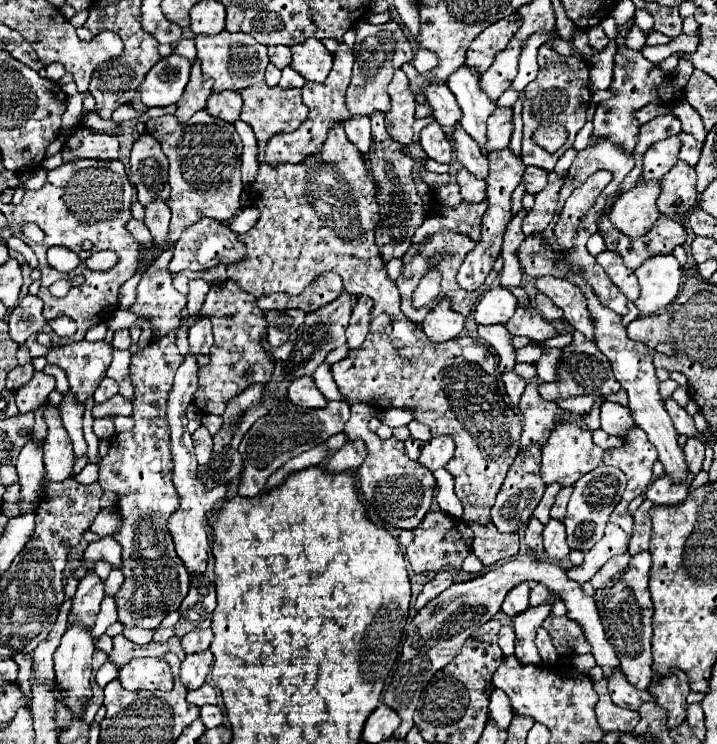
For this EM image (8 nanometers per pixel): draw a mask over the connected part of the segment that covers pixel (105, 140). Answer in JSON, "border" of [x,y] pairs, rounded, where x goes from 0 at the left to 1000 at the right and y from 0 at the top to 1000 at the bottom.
{"border":[[[117,167],[106,169],[86,199],[89,218],[112,212],[134,215],[162,215],[165,212],[165,185],[151,177],[134,177]]]}

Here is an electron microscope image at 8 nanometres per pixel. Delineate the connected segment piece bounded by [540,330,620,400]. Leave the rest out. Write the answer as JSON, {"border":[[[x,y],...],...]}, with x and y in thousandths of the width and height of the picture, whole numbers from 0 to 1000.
{"border":[[[798,444],[798,460],[784,468],[781,487],[775,492],[775,505],[778,511],[773,513],[756,513],[753,516],[753,532],[759,538],[773,538],[773,535],[795,535],[806,530],[831,530],[831,532],[848,532],[854,527],[865,524],[865,516],[859,513],[854,495],[848,489],[848,481],[831,468],[828,460],[817,457],[815,449],[806,444]]]}

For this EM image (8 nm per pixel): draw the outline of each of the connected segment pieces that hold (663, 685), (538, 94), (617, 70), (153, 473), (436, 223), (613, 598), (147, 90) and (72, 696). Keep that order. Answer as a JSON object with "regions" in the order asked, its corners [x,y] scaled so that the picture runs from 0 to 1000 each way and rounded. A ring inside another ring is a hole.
{"regions":[[[[940,903],[929,911],[921,911],[918,922],[907,922],[907,927],[912,930],[918,946],[923,952],[929,952],[929,968],[932,968],[932,978],[940,978],[946,973],[951,973],[957,968],[957,935],[962,930],[962,919],[954,903]],[[948,954],[948,957],[946,957]],[[954,954],[954,957],[951,957]]],[[[770,48],[762,59],[756,59],[750,65],[750,89],[753,97],[748,102],[748,108],[742,108],[734,121],[731,121],[731,140],[728,140],[728,161],[731,161],[731,177],[728,177],[728,218],[734,223],[753,223],[764,231],[773,228],[775,215],[787,207],[787,199],[775,202],[775,204],[762,204],[756,202],[750,194],[742,191],[742,180],[753,172],[753,169],[787,169],[792,177],[789,194],[787,196],[798,196],[801,183],[806,180],[806,175],[815,169],[817,164],[817,148],[823,145],[823,121],[820,121],[820,102],[823,102],[823,89],[817,81],[809,81],[803,75],[781,75],[773,65],[770,56],[775,54],[775,48]]],[[[868,40],[859,51],[862,59],[862,70],[856,75],[856,110],[854,110],[854,121],[859,124],[856,132],[837,137],[828,153],[828,177],[823,183],[823,196],[834,194],[837,188],[854,188],[856,194],[862,194],[870,204],[876,204],[876,210],[884,204],[887,194],[890,194],[890,177],[893,177],[893,167],[884,159],[884,148],[912,137],[912,140],[932,140],[937,142],[940,137],[946,137],[946,126],[940,124],[940,116],[934,110],[934,99],[926,99],[918,94],[918,89],[912,89],[909,83],[904,83],[895,70],[890,67],[876,67],[870,65],[870,51],[873,51],[873,40]]],[[[237,446],[234,452],[209,460],[201,470],[190,473],[184,478],[181,489],[181,511],[190,522],[187,535],[187,575],[181,581],[159,583],[153,591],[153,608],[142,616],[137,624],[139,640],[137,648],[142,659],[156,659],[165,664],[165,685],[173,696],[173,707],[156,718],[167,734],[170,734],[170,769],[173,769],[173,785],[162,796],[162,815],[165,815],[165,836],[173,841],[195,841],[195,844],[220,844],[223,836],[243,820],[251,817],[259,796],[265,772],[257,763],[254,753],[248,750],[240,720],[232,710],[232,699],[237,691],[248,683],[248,664],[240,651],[240,613],[237,613],[237,581],[232,567],[232,538],[234,527],[240,522],[243,500],[254,489],[257,478],[251,478],[245,462],[243,462],[245,446]]],[[[678,272],[669,274],[642,274],[639,280],[614,280],[605,290],[591,296],[591,301],[580,309],[575,328],[589,328],[597,317],[614,309],[630,309],[642,312],[661,325],[669,323],[669,304],[672,304],[672,288],[678,285]]],[[[904,739],[884,745],[879,750],[876,763],[870,769],[865,769],[865,774],[859,774],[859,780],[851,780],[851,785],[842,785],[842,790],[831,793],[831,798],[828,798],[848,863],[856,868],[856,876],[865,884],[865,895],[873,906],[876,917],[893,927],[901,927],[909,914],[907,858],[909,858],[912,817],[909,817],[907,793],[904,793],[907,761],[909,761],[909,750],[907,750]]],[[[248,73],[226,78],[204,99],[192,118],[192,129],[204,142],[245,140],[265,102],[265,83]]],[[[100,839],[89,855],[84,868],[75,876],[75,901],[78,917],[92,930],[92,946],[106,962],[112,962],[117,952],[117,941],[128,935],[126,911],[128,911],[128,844],[117,844],[112,839]]]]}

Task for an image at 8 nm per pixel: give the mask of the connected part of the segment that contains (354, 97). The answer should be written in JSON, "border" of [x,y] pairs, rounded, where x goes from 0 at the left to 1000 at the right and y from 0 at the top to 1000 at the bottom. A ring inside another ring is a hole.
{"border":[[[502,27],[497,35],[497,59],[494,59],[494,102],[483,121],[483,140],[488,153],[510,153],[519,151],[541,151],[544,148],[544,126],[541,113],[550,102],[550,97],[577,78],[575,62],[569,51],[561,43],[561,35],[550,27],[541,27],[538,32],[519,35],[508,27]]]}

